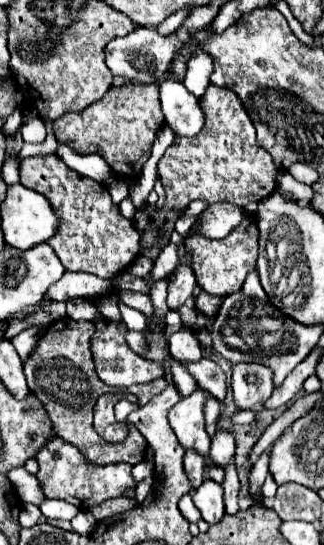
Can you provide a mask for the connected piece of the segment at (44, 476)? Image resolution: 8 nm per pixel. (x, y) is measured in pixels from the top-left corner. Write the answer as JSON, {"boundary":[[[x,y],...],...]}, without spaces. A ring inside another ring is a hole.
{"boundary":[[[53,437],[49,445],[45,445],[41,453],[37,453],[37,461],[39,461],[37,479],[41,481],[47,499],[63,499],[67,503],[77,505],[79,509],[99,505],[111,497],[123,497],[129,489],[135,487],[135,477],[131,473],[129,463],[113,463],[105,467],[91,465],[75,445],[63,441],[61,437]]]}

